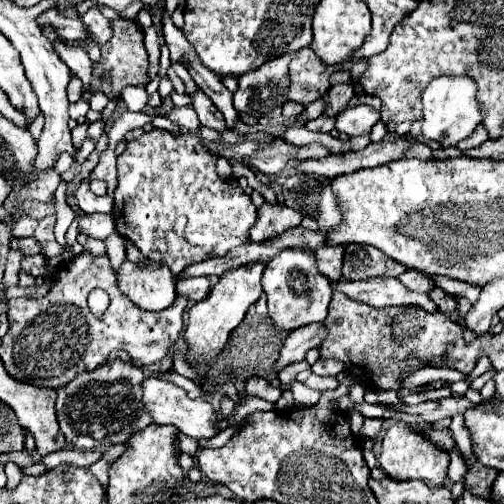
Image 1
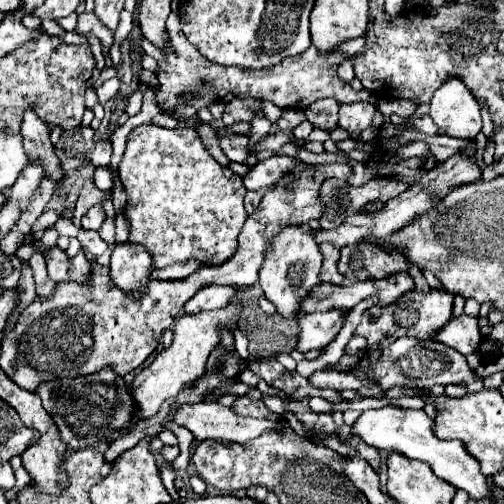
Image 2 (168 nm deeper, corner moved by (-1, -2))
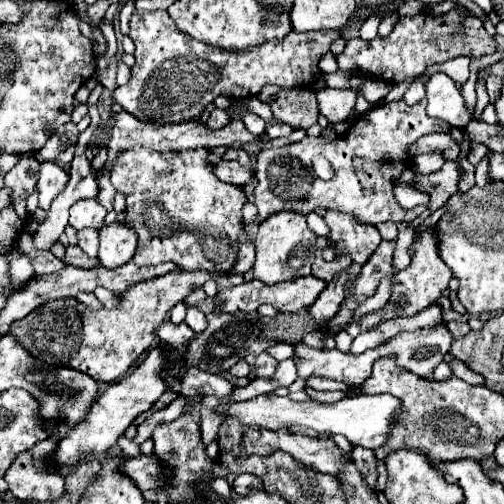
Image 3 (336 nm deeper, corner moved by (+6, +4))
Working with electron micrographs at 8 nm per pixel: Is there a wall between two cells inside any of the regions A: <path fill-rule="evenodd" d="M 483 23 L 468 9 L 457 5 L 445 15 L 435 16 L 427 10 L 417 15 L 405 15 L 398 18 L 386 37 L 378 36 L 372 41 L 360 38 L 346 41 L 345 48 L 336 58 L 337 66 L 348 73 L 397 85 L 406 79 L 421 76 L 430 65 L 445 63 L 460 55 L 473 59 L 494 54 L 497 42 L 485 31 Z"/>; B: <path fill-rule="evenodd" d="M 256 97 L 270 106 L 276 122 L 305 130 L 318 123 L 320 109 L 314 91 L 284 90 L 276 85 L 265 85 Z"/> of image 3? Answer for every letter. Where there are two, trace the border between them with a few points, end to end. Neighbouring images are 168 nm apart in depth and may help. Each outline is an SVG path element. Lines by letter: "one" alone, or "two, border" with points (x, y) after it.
A: one
B: one

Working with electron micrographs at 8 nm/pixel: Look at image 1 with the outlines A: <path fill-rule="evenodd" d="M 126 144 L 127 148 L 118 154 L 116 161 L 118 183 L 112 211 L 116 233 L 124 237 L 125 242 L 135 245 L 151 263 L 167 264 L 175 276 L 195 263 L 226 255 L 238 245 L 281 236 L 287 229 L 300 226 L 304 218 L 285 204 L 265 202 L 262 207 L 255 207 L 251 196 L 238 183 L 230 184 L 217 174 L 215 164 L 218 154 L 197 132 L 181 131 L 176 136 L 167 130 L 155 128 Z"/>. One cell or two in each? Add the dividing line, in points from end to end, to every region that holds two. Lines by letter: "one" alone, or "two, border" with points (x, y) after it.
A: two, border (258, 207), (256, 210), (256, 220), (249, 231), (250, 241)

